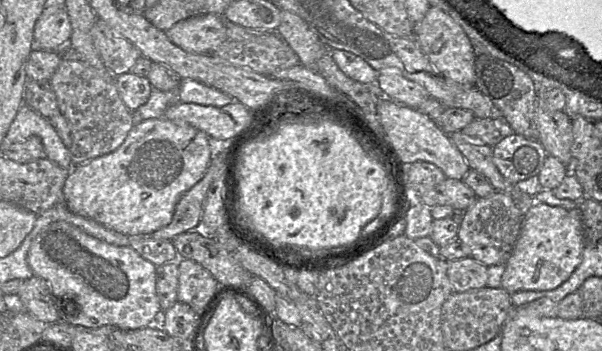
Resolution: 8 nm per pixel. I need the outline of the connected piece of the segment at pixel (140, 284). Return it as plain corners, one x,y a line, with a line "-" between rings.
58,221
36,236
27,260
34,275
48,281
54,296
62,299
61,321
88,328
111,325
135,330
160,319
156,266
130,246
109,244
70,223

